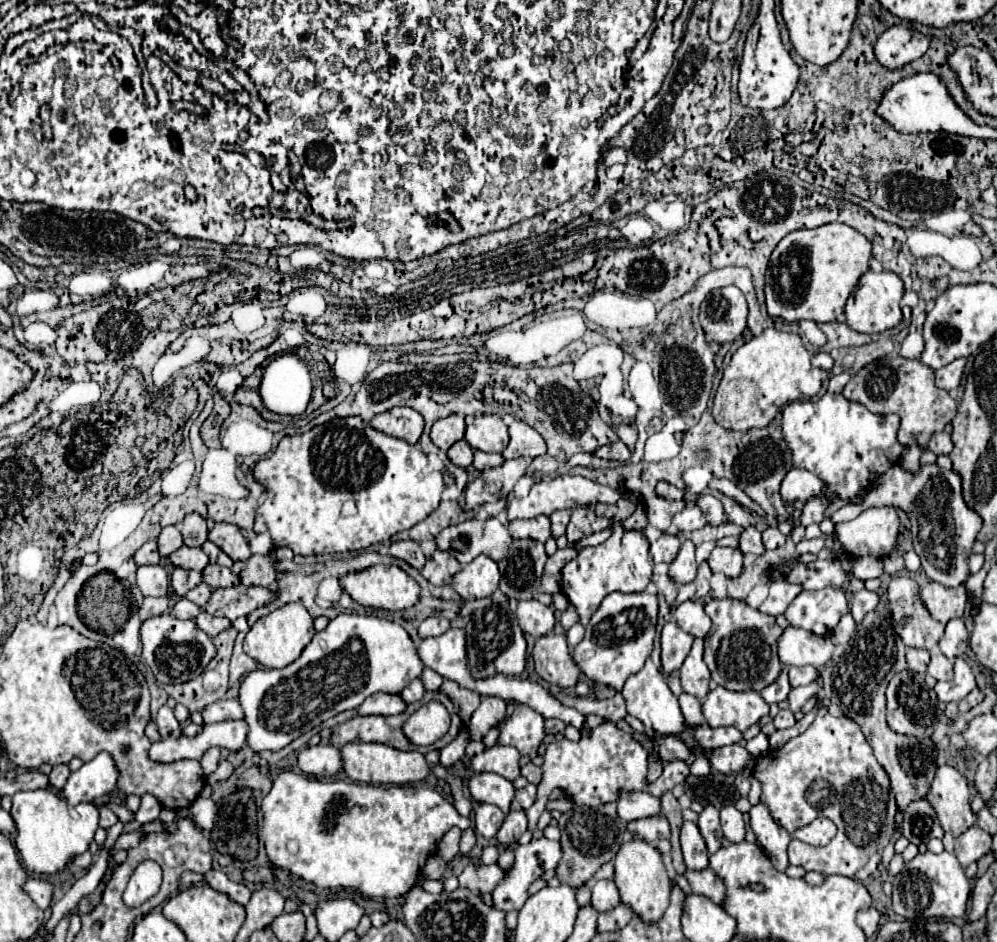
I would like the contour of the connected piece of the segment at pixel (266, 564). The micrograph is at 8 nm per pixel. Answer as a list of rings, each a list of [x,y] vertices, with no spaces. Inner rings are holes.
[[[254,554],[244,562],[234,562],[232,572],[236,572],[244,586],[268,586],[276,580],[278,574],[274,568],[274,560],[260,554]]]

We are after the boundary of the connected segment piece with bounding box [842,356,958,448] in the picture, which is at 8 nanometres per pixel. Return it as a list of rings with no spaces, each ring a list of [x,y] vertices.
[[[896,356],[896,362],[870,362],[866,364],[844,388],[842,396],[850,402],[860,402],[874,414],[898,414],[900,428],[898,440],[904,446],[916,444],[926,448],[932,434],[942,432],[948,422],[956,416],[956,400],[950,398],[946,390],[936,388],[934,384],[934,370],[922,364],[920,360],[908,360]]]

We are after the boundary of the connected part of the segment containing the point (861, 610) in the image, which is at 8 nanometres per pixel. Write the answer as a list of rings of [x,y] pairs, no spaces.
[[[866,588],[856,592],[852,598],[852,608],[850,608],[854,620],[860,622],[868,612],[872,612],[878,606],[878,602],[880,602],[880,596],[876,592],[870,592]]]

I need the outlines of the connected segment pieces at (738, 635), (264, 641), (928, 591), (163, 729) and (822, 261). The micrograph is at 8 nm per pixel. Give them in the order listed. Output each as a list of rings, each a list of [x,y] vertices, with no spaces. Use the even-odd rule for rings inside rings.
[[[734,598],[706,600],[706,614],[712,620],[712,628],[704,638],[704,662],[718,686],[734,692],[760,692],[768,684],[776,682],[776,676],[780,676],[782,668],[776,652],[782,628],[776,624],[774,616],[762,614],[760,610]]]
[[[284,604],[282,608],[254,622],[254,626],[244,638],[244,652],[266,668],[284,668],[300,656],[300,652],[306,648],[312,636],[314,636],[314,626],[308,610],[302,604]]]
[[[930,582],[920,590],[920,600],[934,620],[946,624],[952,618],[962,618],[968,596],[964,584],[958,588],[944,588],[942,584]]]
[[[162,706],[162,708],[158,710],[156,724],[158,724],[158,730],[160,730],[162,736],[180,734],[180,724],[178,724],[178,720],[174,718],[174,712],[172,712],[168,706]]]
[[[824,224],[812,230],[796,230],[780,240],[774,248],[768,270],[766,270],[766,306],[768,314],[782,318],[786,322],[794,320],[814,320],[814,322],[834,322],[846,306],[848,296],[854,292],[860,276],[868,272],[872,258],[870,240],[858,230],[846,224]]]

